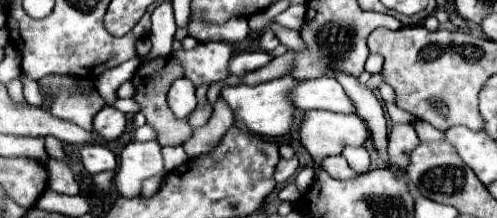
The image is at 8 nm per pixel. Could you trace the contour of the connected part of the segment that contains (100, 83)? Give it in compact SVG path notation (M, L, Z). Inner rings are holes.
M142 56L134 57L118 67L106 70L94 80L94 86L105 99L107 106L111 106L117 100L117 89L121 84L134 76L144 59L145 57Z

